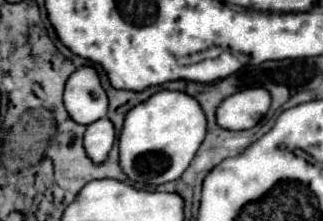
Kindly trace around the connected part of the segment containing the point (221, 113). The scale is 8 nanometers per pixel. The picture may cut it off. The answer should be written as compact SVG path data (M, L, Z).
M263 87L243 89L227 97L217 109L217 123L225 129L251 129L255 127L271 105L271 95Z

